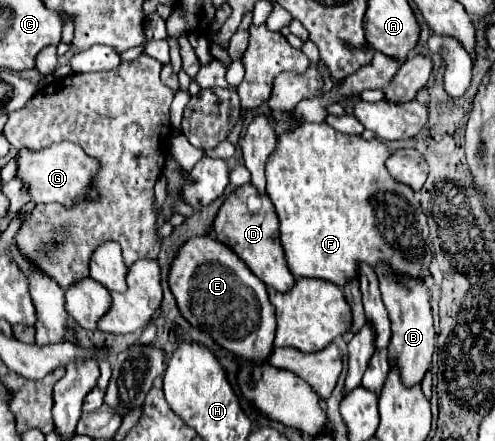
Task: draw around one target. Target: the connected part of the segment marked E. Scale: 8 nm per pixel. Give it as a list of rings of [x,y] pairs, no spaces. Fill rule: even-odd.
[[[214,236],[190,238],[176,254],[168,276],[182,316],[194,328],[206,332],[216,344],[234,352],[246,362],[264,364],[274,350],[276,318],[268,300],[268,288],[242,260]]]

